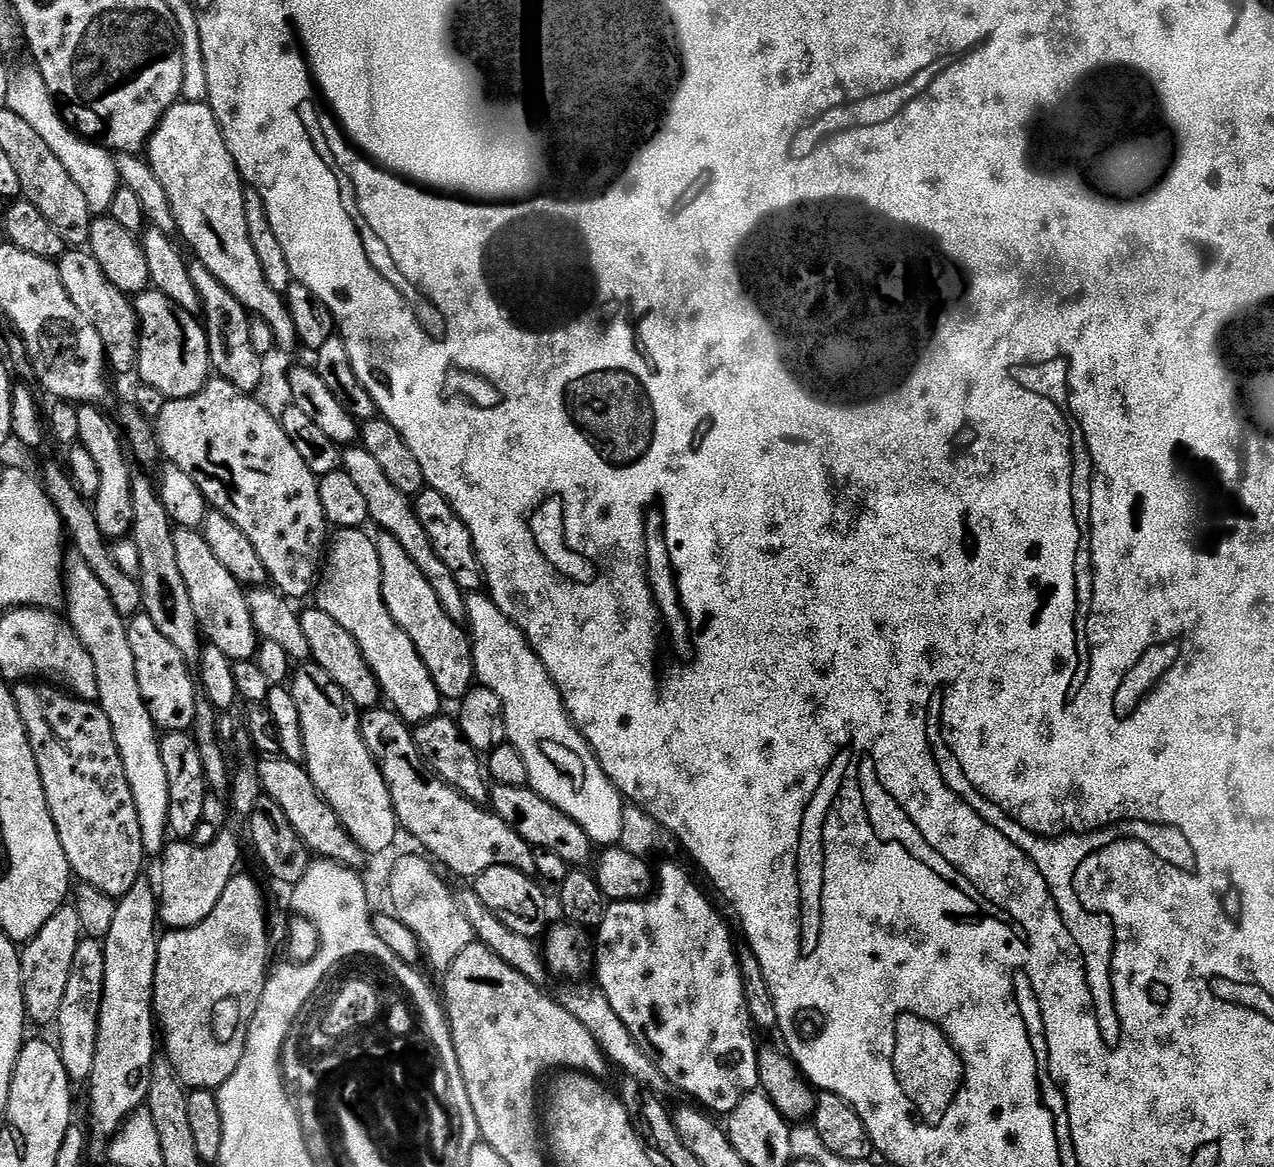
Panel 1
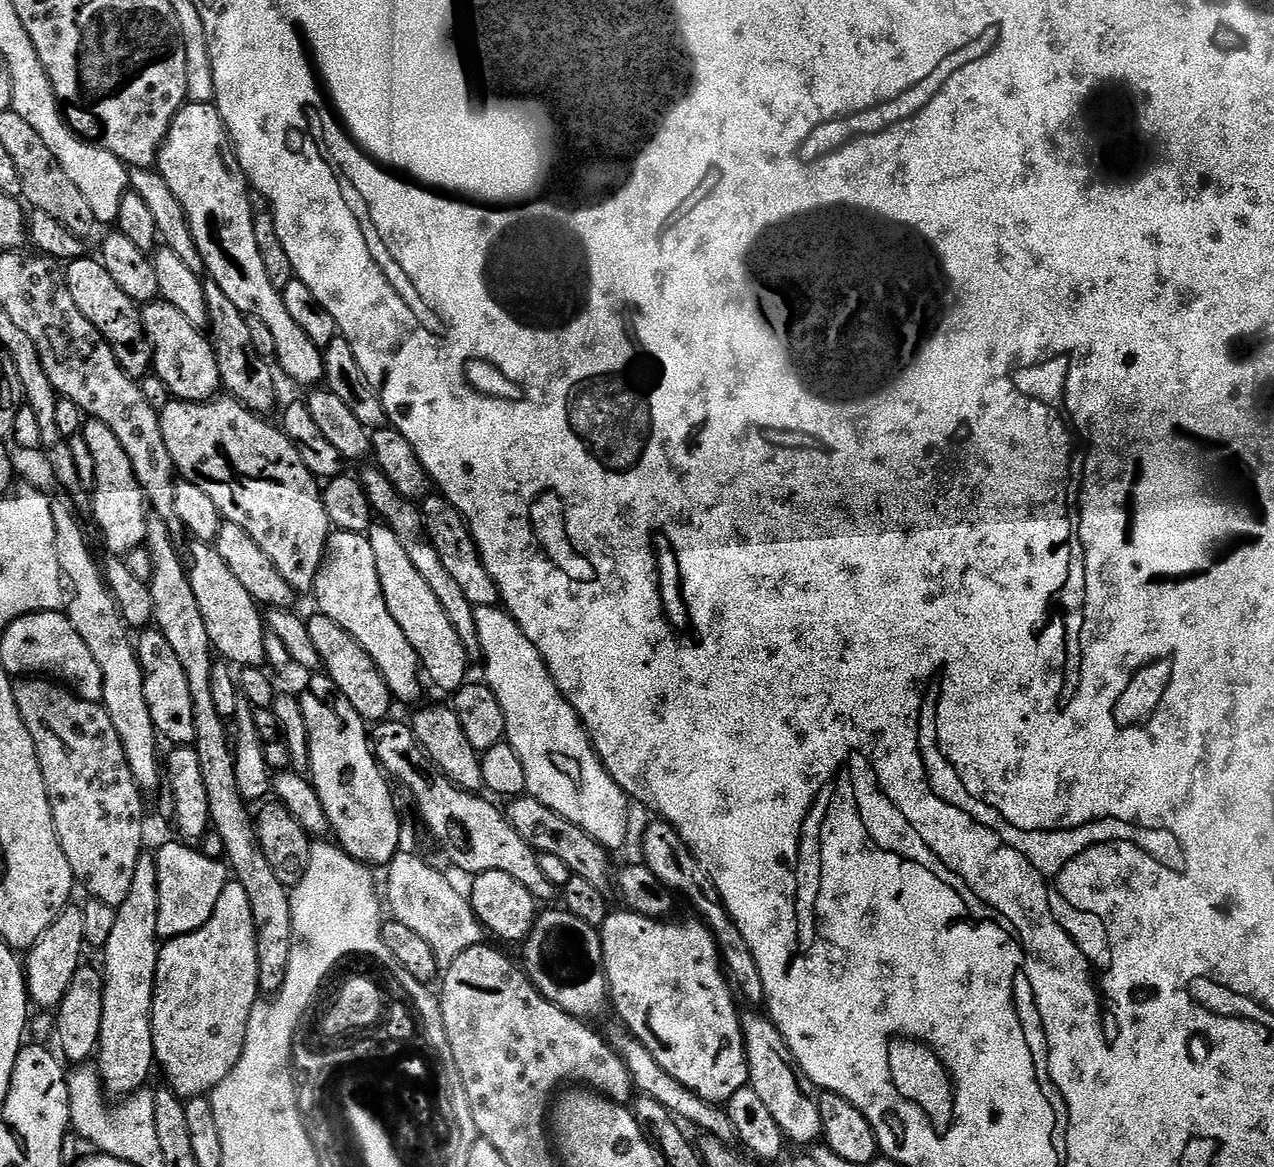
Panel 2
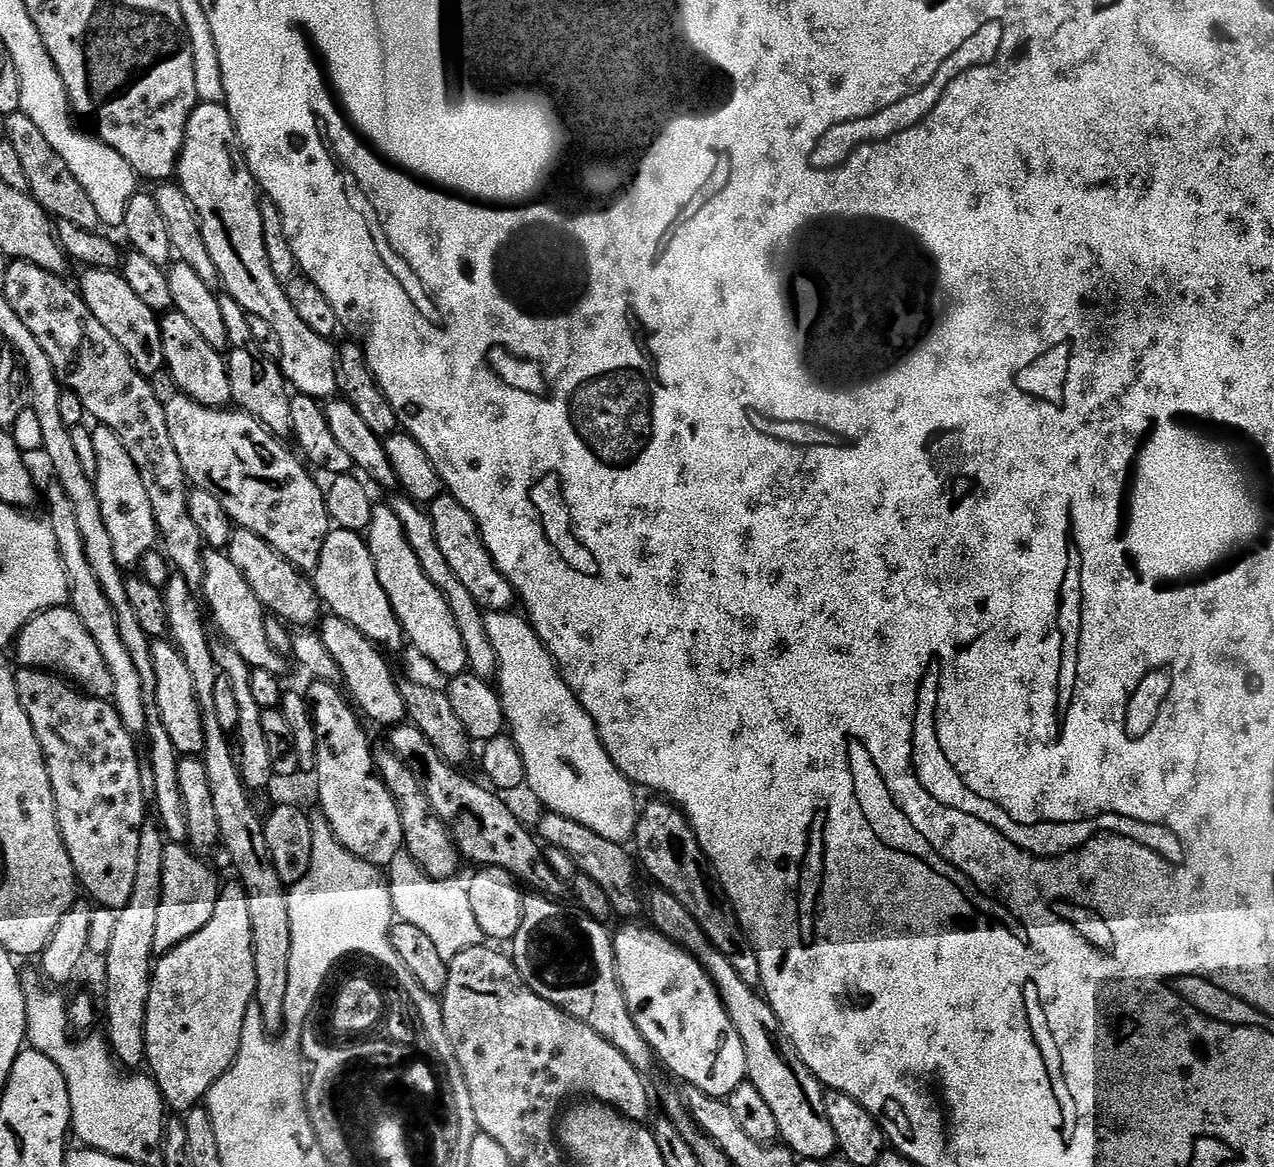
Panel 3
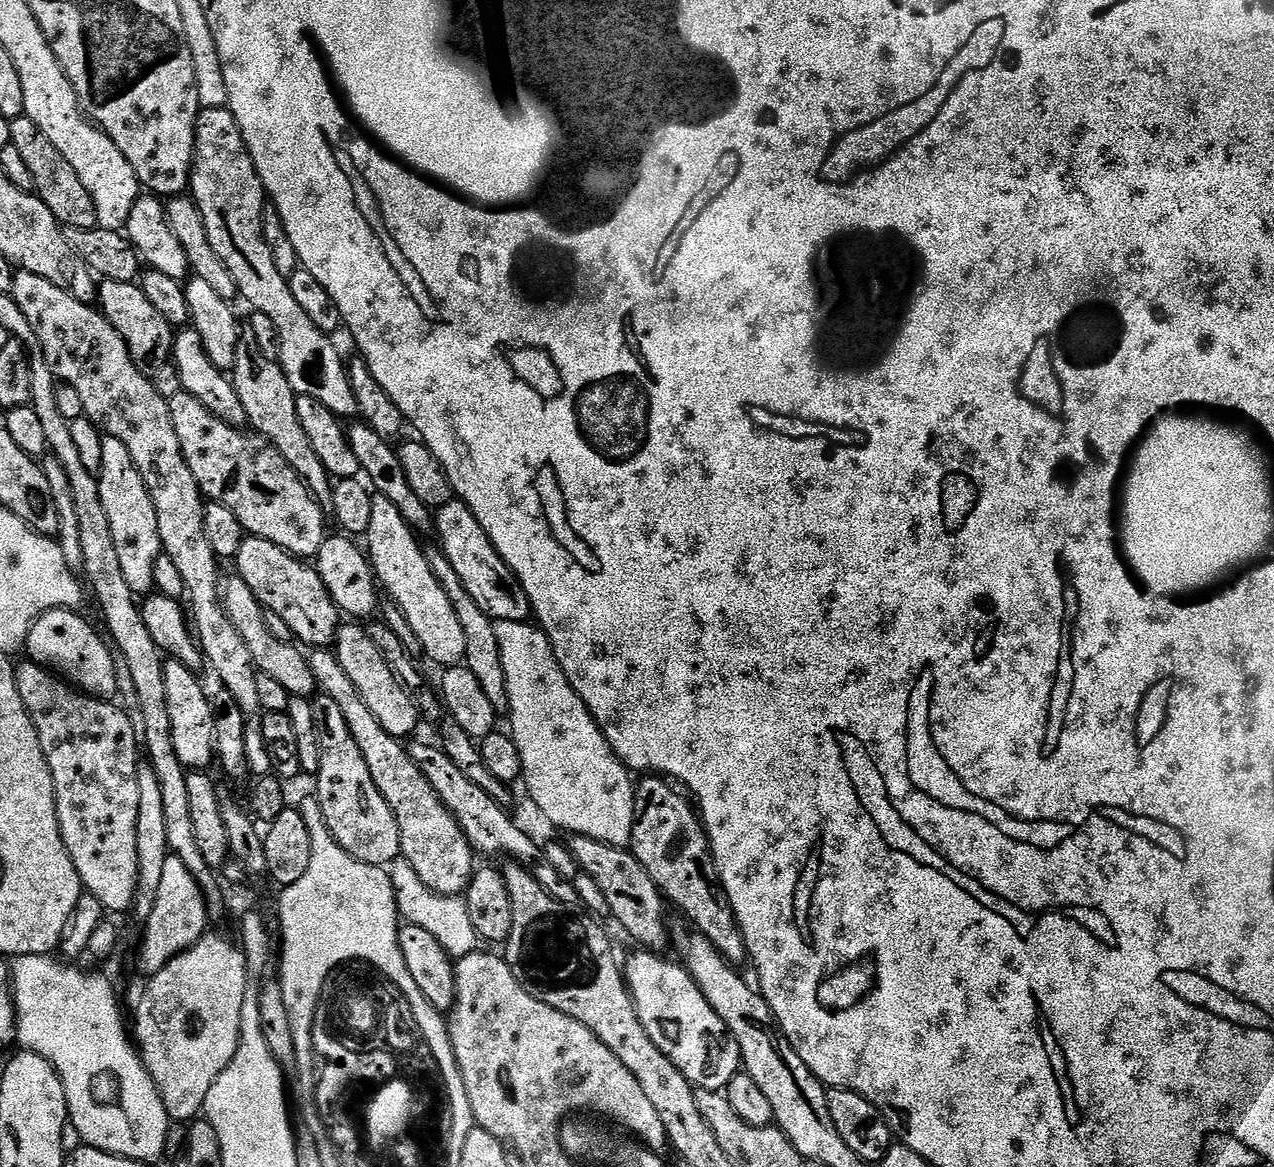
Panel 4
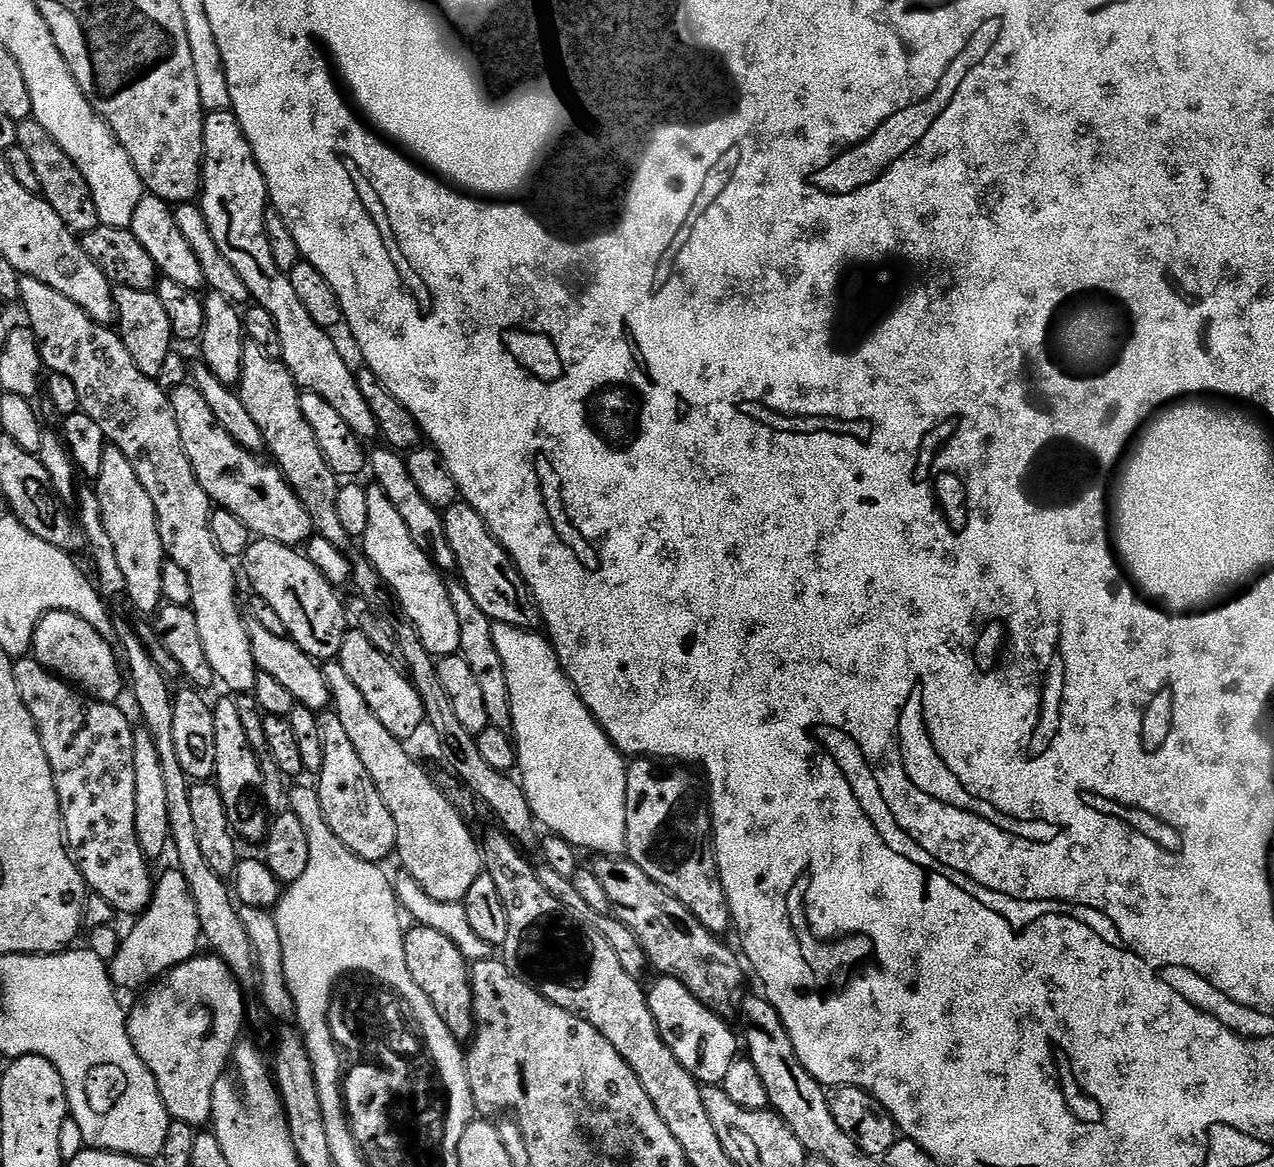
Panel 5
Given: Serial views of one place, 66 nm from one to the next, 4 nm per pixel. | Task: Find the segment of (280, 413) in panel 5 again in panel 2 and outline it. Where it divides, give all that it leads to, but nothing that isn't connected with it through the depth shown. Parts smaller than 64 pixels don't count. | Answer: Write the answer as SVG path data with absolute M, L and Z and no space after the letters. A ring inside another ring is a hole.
M208 282L203 287L208 303L210 329L212 328L210 339L214 354L218 358L218 372L223 391L230 394L231 399L247 406L252 412L269 414L268 412L276 408L277 373L273 365L267 359L260 357L255 350L253 339L250 338L246 313L238 310L238 306L234 306L234 302L230 302L230 298L222 294L217 284Z

